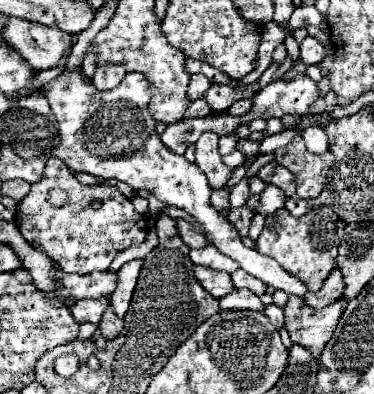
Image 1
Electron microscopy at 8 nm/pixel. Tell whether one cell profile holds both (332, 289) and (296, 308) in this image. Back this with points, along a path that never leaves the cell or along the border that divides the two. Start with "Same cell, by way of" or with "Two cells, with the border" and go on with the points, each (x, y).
Two cells, with the border (304, 298), (308, 306), (321, 310), (339, 300), (341, 295), (343, 295)

